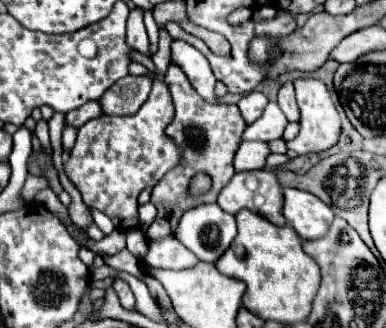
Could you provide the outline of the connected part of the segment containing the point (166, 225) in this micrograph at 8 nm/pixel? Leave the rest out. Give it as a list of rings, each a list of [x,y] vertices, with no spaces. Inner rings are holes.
[[[169,67],[163,81],[167,83],[167,87],[171,91],[171,97],[173,97],[173,105],[175,105],[175,119],[167,127],[167,135],[175,141],[175,145],[183,153],[181,153],[179,165],[175,169],[171,169],[169,173],[165,173],[165,177],[153,189],[151,203],[157,207],[157,217],[149,225],[149,231],[147,231],[149,241],[155,241],[157,237],[173,235],[177,225],[179,225],[181,213],[185,213],[185,209],[193,209],[197,205],[217,201],[217,193],[235,175],[233,157],[239,149],[241,135],[247,127],[239,109],[237,109],[237,105],[209,103],[209,101],[201,99],[177,67]],[[197,173],[207,173],[211,177],[211,189],[203,195],[191,195],[189,193],[189,181]]]

